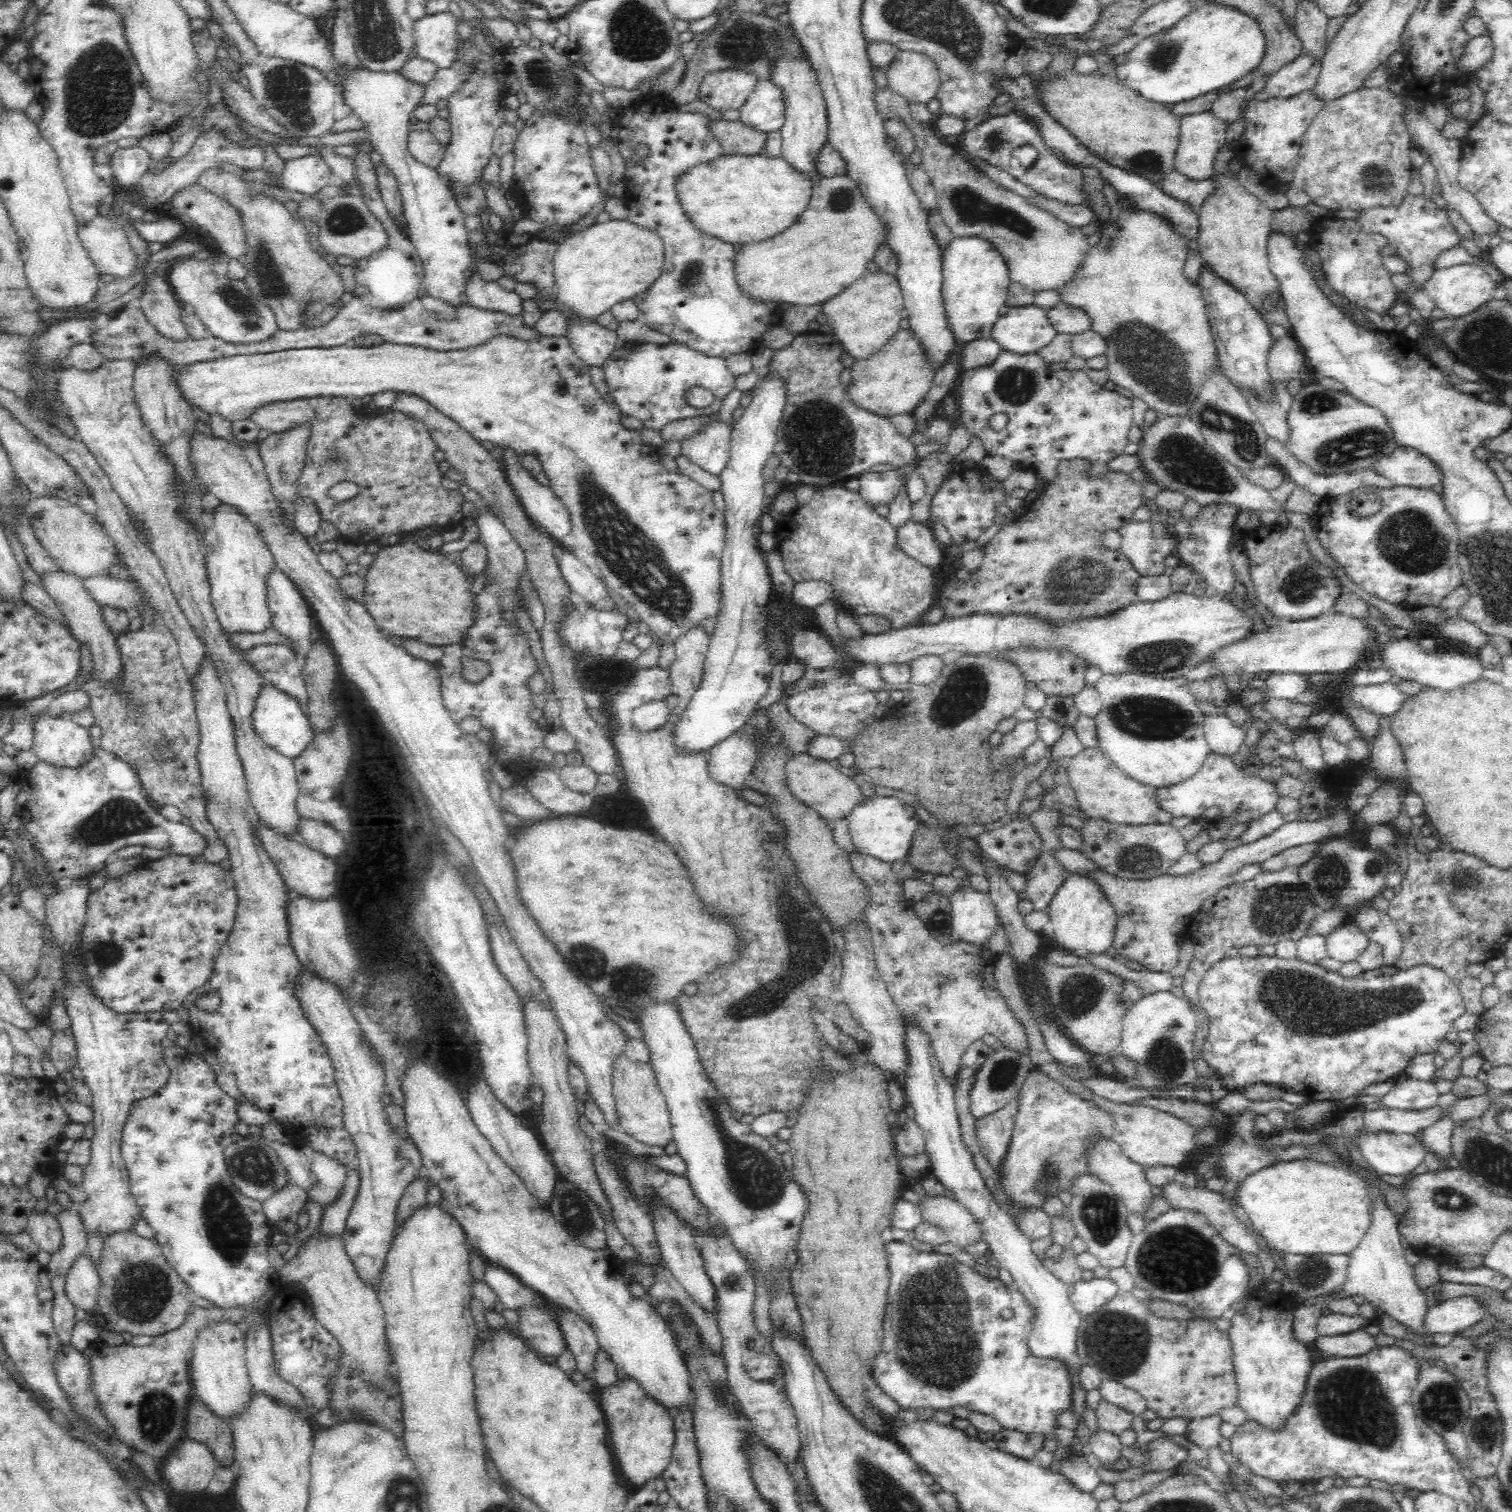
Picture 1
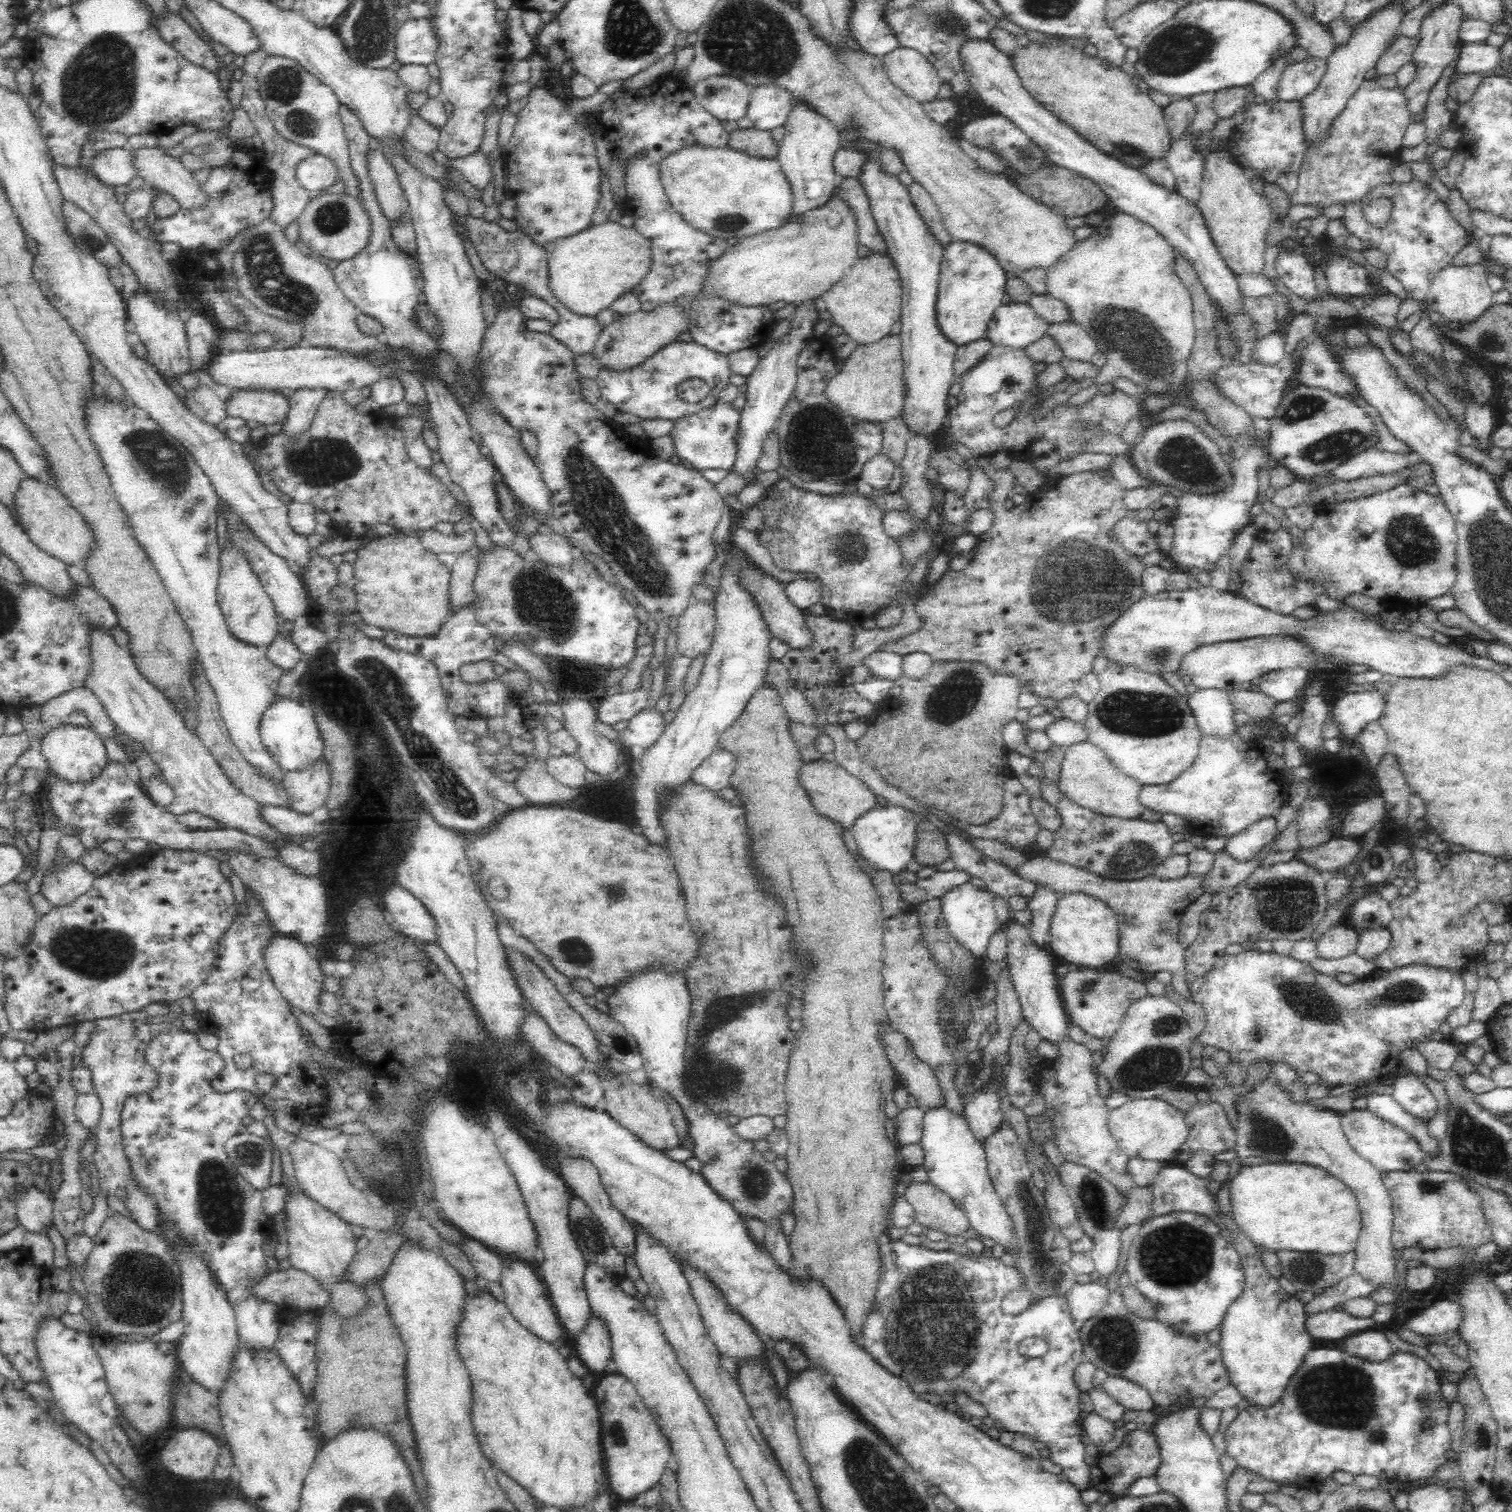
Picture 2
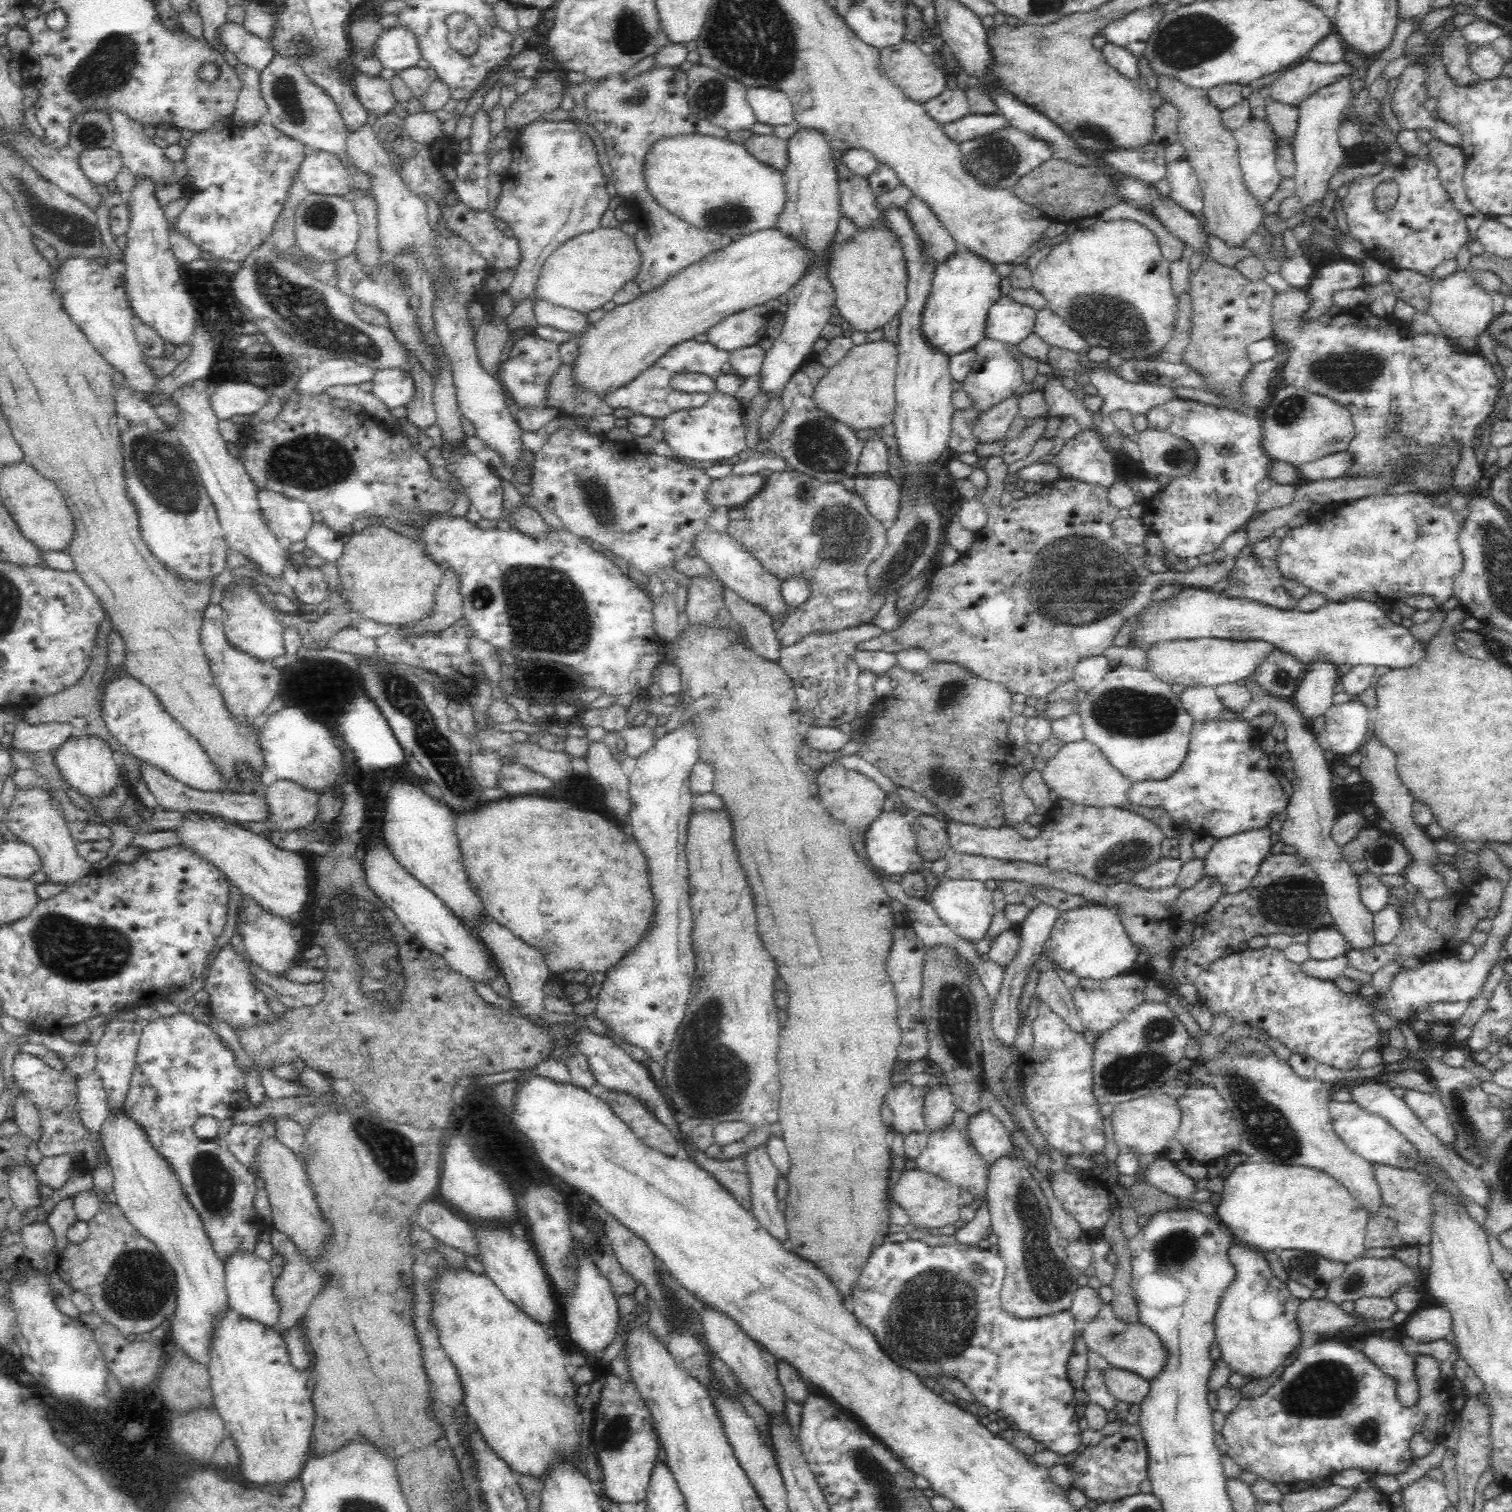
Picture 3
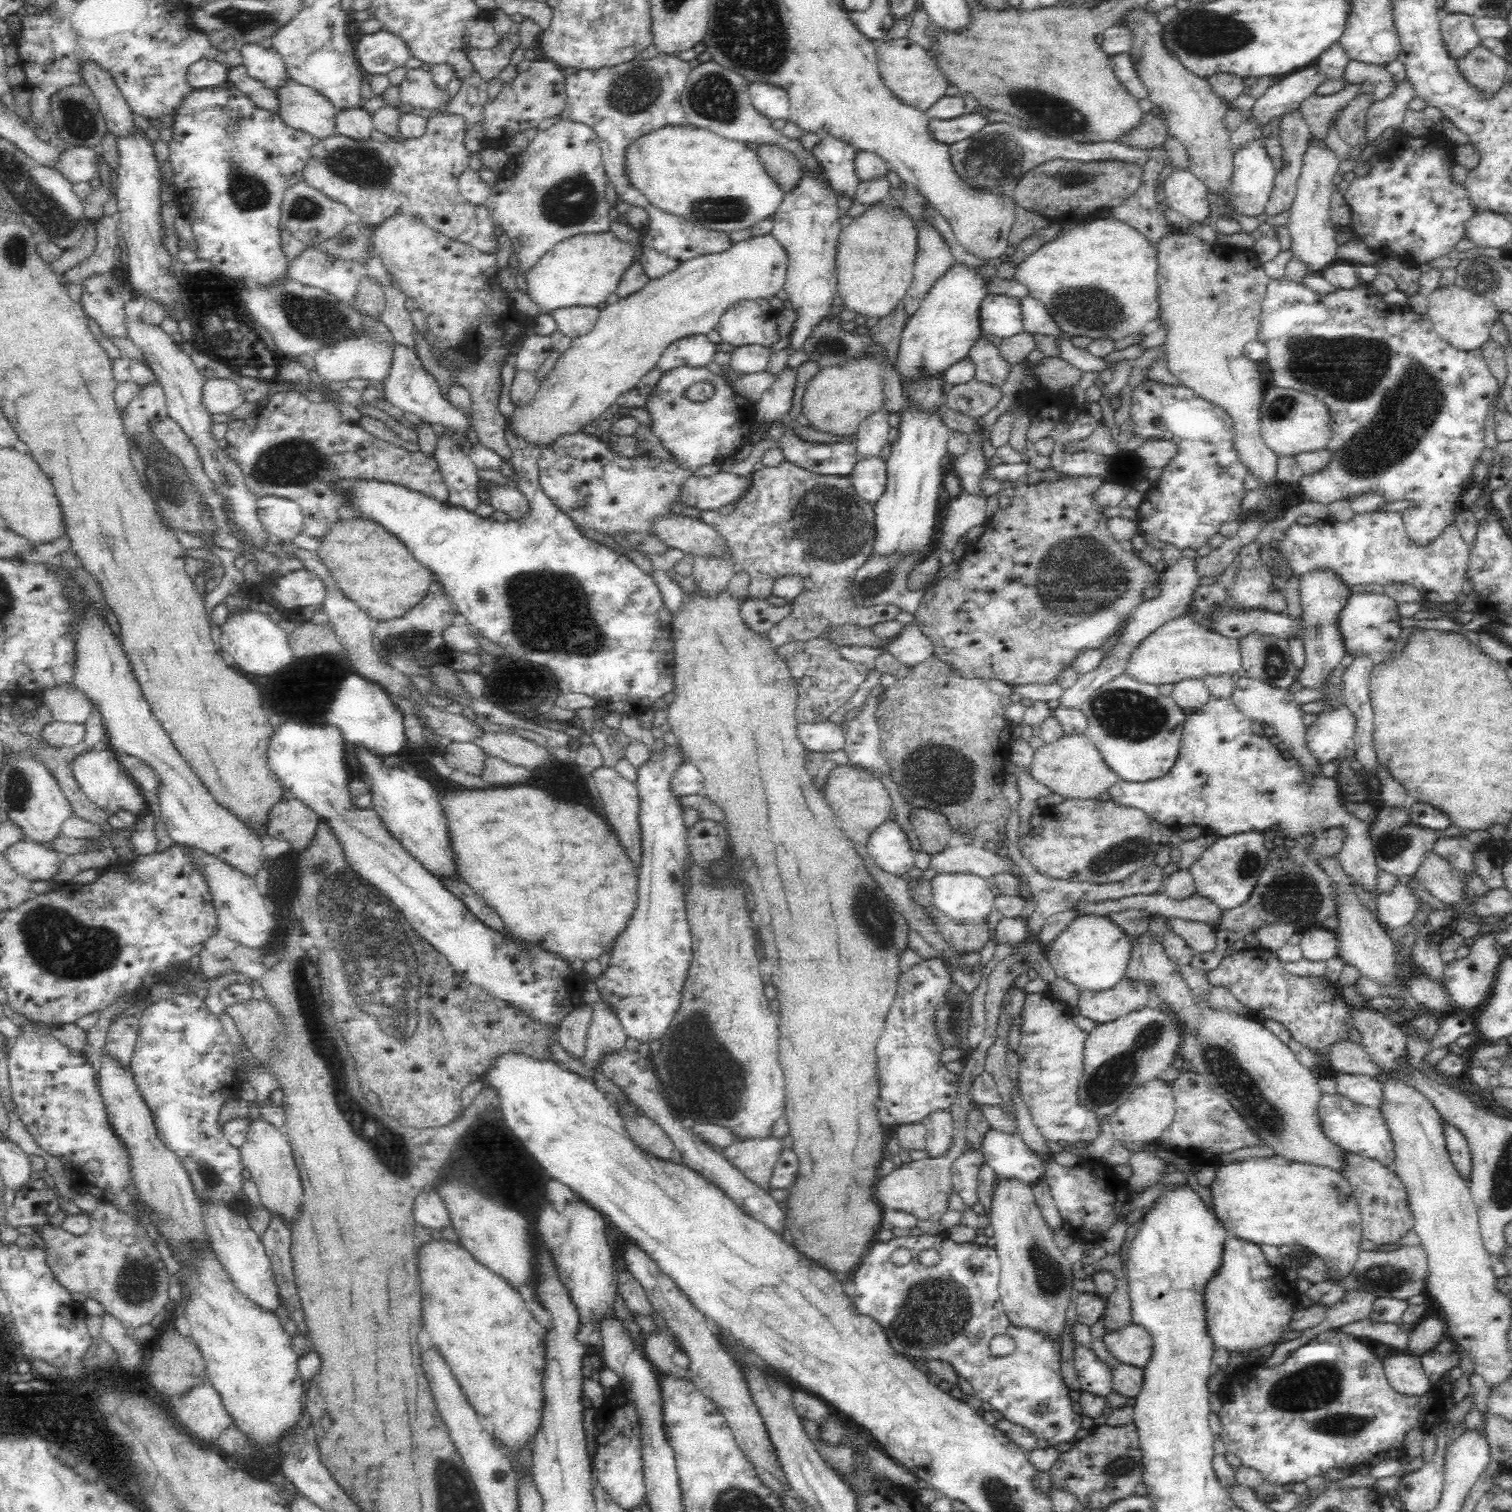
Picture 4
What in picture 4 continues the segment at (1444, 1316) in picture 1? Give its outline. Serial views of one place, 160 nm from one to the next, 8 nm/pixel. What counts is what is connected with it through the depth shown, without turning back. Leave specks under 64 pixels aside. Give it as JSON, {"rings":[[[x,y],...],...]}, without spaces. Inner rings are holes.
{"rings":[[[1438,1313],[1430,1314],[1410,1329],[1406,1348],[1403,1352],[1414,1358],[1424,1359],[1425,1354],[1434,1351],[1436,1345],[1442,1340],[1447,1327]]]}

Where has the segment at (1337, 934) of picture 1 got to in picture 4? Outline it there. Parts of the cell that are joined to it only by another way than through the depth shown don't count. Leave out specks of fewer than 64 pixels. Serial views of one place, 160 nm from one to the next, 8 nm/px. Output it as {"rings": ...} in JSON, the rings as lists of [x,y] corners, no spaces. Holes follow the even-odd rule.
{"rings":[[[1308,930],[1300,933],[1300,949],[1303,958],[1312,962],[1327,961],[1338,957],[1338,946],[1340,940],[1337,938],[1337,932],[1327,930]]]}

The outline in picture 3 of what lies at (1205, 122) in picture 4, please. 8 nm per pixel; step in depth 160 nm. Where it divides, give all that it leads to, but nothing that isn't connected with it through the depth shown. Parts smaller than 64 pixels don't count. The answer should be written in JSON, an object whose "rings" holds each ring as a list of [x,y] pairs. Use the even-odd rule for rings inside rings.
{"rings":[[[1160,73],[1157,76],[1158,92],[1163,103],[1168,103],[1178,114],[1178,142],[1184,146],[1185,160],[1194,169],[1195,175],[1199,180],[1202,189],[1204,206],[1201,216],[1204,216],[1205,230],[1226,244],[1233,247],[1242,247],[1241,242],[1251,234],[1254,234],[1258,226],[1262,225],[1264,218],[1264,208],[1256,204],[1256,201],[1246,190],[1243,174],[1239,167],[1239,156],[1237,142],[1233,131],[1228,130],[1222,123],[1221,111],[1212,103],[1208,96],[1208,89],[1191,87],[1184,83],[1176,75]]]}

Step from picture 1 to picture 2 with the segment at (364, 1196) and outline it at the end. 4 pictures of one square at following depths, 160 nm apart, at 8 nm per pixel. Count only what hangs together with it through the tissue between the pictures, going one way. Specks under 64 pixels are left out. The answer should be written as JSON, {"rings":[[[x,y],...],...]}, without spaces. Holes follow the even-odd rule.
{"rings":[[[276,931],[276,934],[272,934],[272,938],[265,942],[261,958],[276,989],[290,1006],[310,1015],[320,1012],[318,1011],[318,994],[323,989],[321,979],[325,974],[321,970],[321,962],[317,960],[315,953],[308,945],[294,936]]]}

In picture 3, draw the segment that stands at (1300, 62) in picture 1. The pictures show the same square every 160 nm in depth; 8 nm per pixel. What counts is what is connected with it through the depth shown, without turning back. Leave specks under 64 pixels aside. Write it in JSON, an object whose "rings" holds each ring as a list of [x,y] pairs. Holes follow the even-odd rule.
{"rings":[[[1304,60],[1295,67],[1284,71],[1282,76],[1269,85],[1269,96],[1272,103],[1282,103],[1298,107],[1320,88],[1334,84],[1340,78],[1353,81],[1356,68],[1350,62],[1340,61],[1336,64],[1322,64],[1314,60]]]}

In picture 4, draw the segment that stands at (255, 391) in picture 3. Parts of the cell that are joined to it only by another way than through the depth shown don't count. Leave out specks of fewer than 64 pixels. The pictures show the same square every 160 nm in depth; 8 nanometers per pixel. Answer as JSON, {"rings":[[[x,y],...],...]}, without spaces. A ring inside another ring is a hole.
{"rings":[[[220,377],[204,379],[200,398],[204,408],[212,415],[230,413],[247,402],[240,386],[231,379]]]}

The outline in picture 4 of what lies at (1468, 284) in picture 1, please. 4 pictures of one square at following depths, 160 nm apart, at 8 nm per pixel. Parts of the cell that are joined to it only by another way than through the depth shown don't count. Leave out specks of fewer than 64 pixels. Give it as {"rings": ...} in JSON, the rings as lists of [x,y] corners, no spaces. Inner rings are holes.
{"rings":[[[1443,284],[1428,294],[1428,315],[1436,334],[1450,346],[1460,350],[1474,350],[1489,339],[1490,328],[1499,318],[1497,306],[1482,295],[1459,286]]]}

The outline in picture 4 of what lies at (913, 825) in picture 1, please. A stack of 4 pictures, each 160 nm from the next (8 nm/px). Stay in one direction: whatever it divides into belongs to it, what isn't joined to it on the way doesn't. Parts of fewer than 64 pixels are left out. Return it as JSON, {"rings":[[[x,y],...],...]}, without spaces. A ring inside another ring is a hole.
{"rings":[[[888,819],[871,832],[867,842],[867,855],[876,863],[876,866],[891,876],[901,877],[914,866],[914,850],[910,848],[910,841],[904,830],[895,820]]]}

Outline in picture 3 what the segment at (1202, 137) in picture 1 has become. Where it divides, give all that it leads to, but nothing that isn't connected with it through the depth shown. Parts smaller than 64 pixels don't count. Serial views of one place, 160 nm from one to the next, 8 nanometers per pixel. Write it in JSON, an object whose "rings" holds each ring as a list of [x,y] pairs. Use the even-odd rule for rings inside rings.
{"rings":[[[1176,160],[1167,164],[1166,180],[1169,182],[1171,200],[1182,210],[1200,217],[1204,199],[1199,180],[1187,160]]]}

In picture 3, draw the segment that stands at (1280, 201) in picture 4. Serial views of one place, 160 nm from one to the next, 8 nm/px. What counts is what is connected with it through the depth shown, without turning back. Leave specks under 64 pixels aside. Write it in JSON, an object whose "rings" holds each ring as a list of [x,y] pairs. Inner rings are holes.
{"rings":[[[1269,85],[1258,90],[1266,101],[1267,122],[1271,132],[1276,138],[1292,145],[1296,132],[1298,132],[1299,109],[1296,106],[1272,103],[1269,96]]]}

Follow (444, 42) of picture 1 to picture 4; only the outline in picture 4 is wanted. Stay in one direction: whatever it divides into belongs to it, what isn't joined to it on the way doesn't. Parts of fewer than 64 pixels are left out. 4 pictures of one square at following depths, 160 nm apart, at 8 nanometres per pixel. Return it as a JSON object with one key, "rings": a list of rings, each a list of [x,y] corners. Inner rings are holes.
{"rings":[[[381,29],[373,34],[364,34],[356,42],[356,48],[353,48],[353,50],[355,51],[355,60],[358,60],[362,74],[365,73],[370,76],[373,74],[388,74],[397,66],[404,65],[411,57],[408,47],[405,46],[404,41],[400,37]]]}

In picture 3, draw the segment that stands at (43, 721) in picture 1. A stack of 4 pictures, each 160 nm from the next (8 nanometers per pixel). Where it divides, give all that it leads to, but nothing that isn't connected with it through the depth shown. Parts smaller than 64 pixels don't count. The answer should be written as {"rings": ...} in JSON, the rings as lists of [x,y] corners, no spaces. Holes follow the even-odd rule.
{"rings":[[[85,734],[72,738],[63,744],[60,750],[56,750],[54,755],[56,755],[56,765],[60,767],[68,785],[80,794],[89,798],[106,798],[118,788],[120,766],[114,760],[114,752],[111,747],[98,737]]]}

